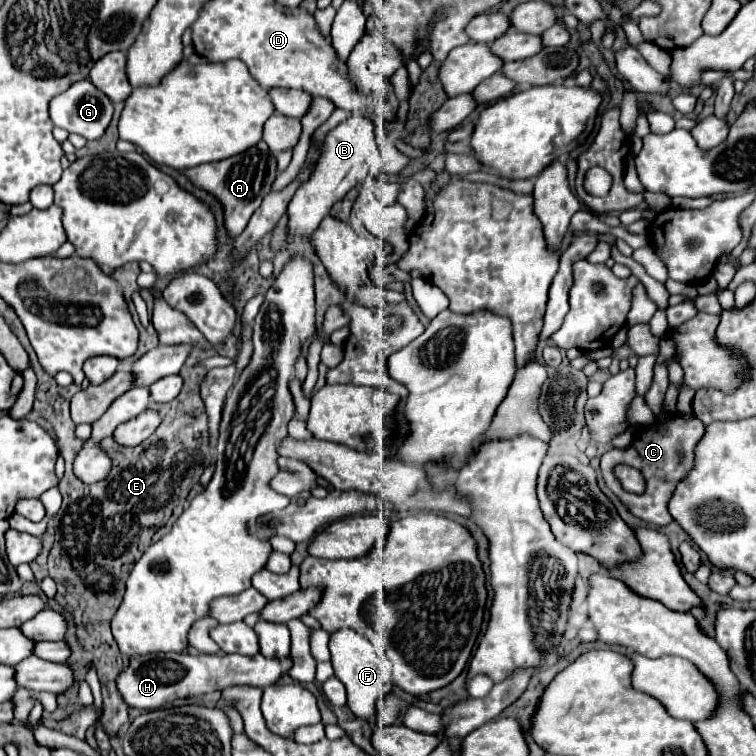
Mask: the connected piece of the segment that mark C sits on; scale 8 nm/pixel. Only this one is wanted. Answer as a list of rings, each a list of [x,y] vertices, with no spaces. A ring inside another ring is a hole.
[[[656,364],[654,366],[654,382],[652,382],[652,388],[644,396],[646,404],[654,412],[654,422],[648,424],[648,426],[644,426],[644,430],[638,428],[634,440],[630,442],[630,446],[620,448],[620,450],[618,448],[612,448],[610,452],[606,452],[600,458],[600,470],[602,470],[602,478],[604,478],[606,486],[620,498],[620,502],[634,516],[638,516],[640,520],[644,520],[648,524],[654,524],[658,528],[662,528],[662,526],[666,526],[666,524],[672,522],[672,518],[668,514],[668,500],[670,500],[670,496],[672,496],[678,480],[682,476],[686,476],[686,472],[692,468],[694,446],[698,444],[698,440],[704,434],[704,424],[696,416],[686,418],[686,416],[680,416],[680,414],[672,416],[672,414],[664,412],[662,400],[664,400],[666,388],[668,388],[668,372],[666,372],[666,366]],[[622,462],[638,468],[642,472],[642,476],[646,478],[646,492],[642,496],[626,494],[624,490],[618,488],[618,480],[612,474],[612,466],[614,464],[622,464]]]

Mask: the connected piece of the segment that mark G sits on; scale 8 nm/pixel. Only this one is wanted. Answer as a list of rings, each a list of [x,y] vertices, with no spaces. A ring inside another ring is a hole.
[[[80,80],[74,82],[74,86],[70,86],[66,92],[52,98],[50,118],[58,128],[80,134],[86,140],[98,140],[112,120],[112,102],[90,80]]]

